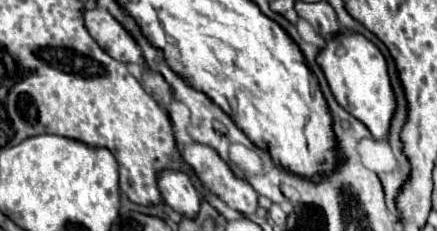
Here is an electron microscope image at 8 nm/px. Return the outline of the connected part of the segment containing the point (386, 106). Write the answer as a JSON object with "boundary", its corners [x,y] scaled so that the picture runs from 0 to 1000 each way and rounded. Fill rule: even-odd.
{"boundary":[[[783,134],[760,177],[751,177],[746,203],[732,221],[728,281],[737,290],[769,437],[801,498],[828,524],[860,602],[888,610],[892,532],[906,489],[906,403],[892,359],[888,273],[879,238],[870,229],[870,212],[851,177],[842,177],[833,152]]]}

